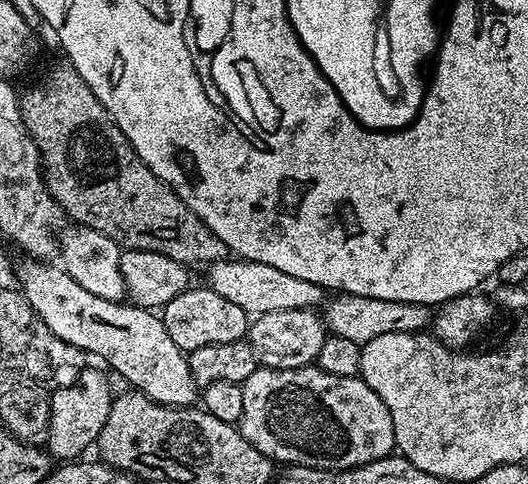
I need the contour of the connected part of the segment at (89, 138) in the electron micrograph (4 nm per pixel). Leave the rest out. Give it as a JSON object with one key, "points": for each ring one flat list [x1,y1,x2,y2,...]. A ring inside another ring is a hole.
{"points":[[62,64,55,67,42,82,35,83,26,94,22,93,19,101,25,131,41,154,45,186,62,211,73,217,76,225,103,232,103,236,115,240,126,250,150,250,171,256,186,268,194,268,200,262,212,264,226,257,223,240,216,238,211,228,207,228,207,224,187,208,184,200,166,182,159,180,147,164,143,164,127,136,123,136,119,124,115,124,111,112,99,104,99,96,87,88,83,76,79,76,72,66]]}

